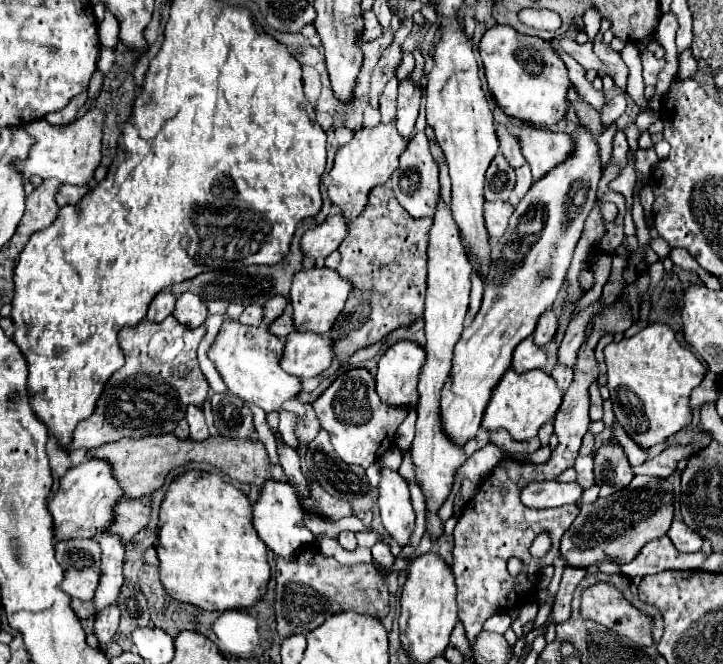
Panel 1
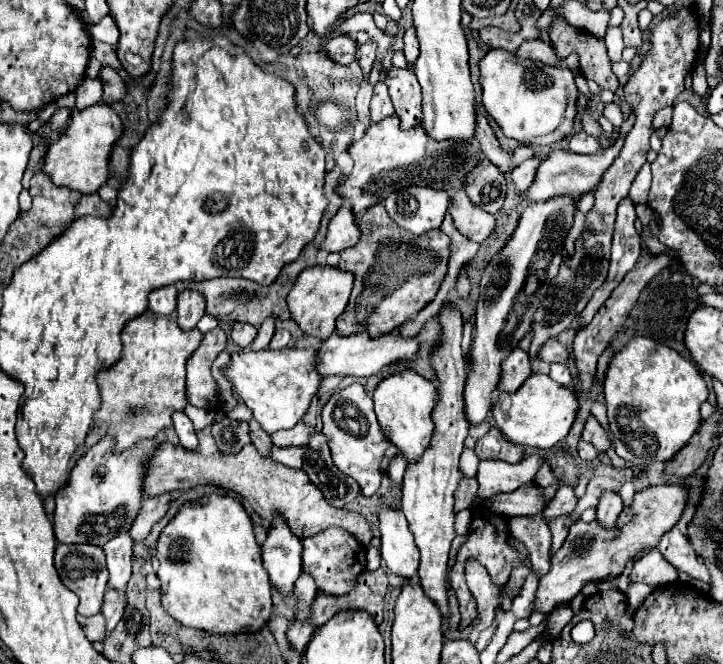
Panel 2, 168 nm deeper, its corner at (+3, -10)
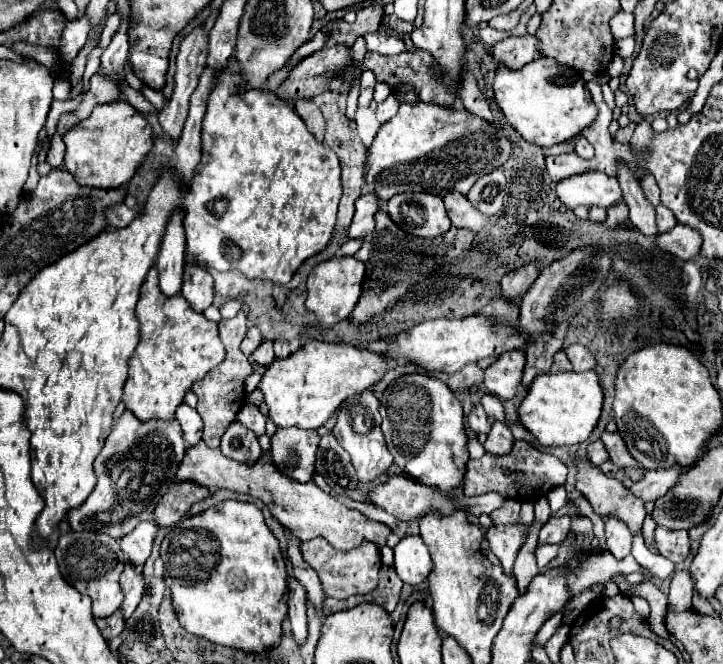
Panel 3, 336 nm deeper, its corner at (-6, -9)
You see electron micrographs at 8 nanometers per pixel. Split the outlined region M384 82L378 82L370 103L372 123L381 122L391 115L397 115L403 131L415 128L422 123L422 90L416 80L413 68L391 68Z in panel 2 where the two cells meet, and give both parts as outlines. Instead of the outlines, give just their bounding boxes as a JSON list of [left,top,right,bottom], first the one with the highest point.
[[385,68,422,131],[370,82,395,123]]

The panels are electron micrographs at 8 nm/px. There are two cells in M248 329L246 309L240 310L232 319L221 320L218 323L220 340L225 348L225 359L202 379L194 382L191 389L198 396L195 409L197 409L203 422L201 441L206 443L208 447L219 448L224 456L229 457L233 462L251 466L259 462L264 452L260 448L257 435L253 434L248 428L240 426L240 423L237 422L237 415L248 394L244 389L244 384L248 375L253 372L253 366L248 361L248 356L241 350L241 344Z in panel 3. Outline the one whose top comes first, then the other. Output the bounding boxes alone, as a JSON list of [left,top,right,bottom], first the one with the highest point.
[[191,309,253,448],[219,421,264,466]]

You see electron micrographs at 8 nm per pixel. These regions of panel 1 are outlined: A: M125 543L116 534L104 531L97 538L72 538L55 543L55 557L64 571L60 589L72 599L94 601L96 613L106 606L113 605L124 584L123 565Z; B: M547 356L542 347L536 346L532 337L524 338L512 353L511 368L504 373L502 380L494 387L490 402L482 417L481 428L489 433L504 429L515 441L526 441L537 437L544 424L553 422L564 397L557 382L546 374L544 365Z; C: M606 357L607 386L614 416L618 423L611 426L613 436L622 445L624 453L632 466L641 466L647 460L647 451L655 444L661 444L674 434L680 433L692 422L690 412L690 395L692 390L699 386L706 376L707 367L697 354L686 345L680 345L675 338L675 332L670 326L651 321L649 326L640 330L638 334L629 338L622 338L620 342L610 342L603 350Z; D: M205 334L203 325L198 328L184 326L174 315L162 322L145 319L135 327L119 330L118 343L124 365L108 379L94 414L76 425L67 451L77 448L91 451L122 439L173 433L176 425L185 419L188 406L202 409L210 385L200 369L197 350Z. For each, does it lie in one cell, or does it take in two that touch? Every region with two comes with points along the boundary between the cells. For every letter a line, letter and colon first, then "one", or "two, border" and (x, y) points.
A: two, border (96, 538), (101, 549), (101, 555), (100, 575), (92, 598), (93, 600)
B: two, border (511, 366), (517, 373), (540, 370)
C: two, border (619, 422), (621, 428), (646, 451)
D: one

